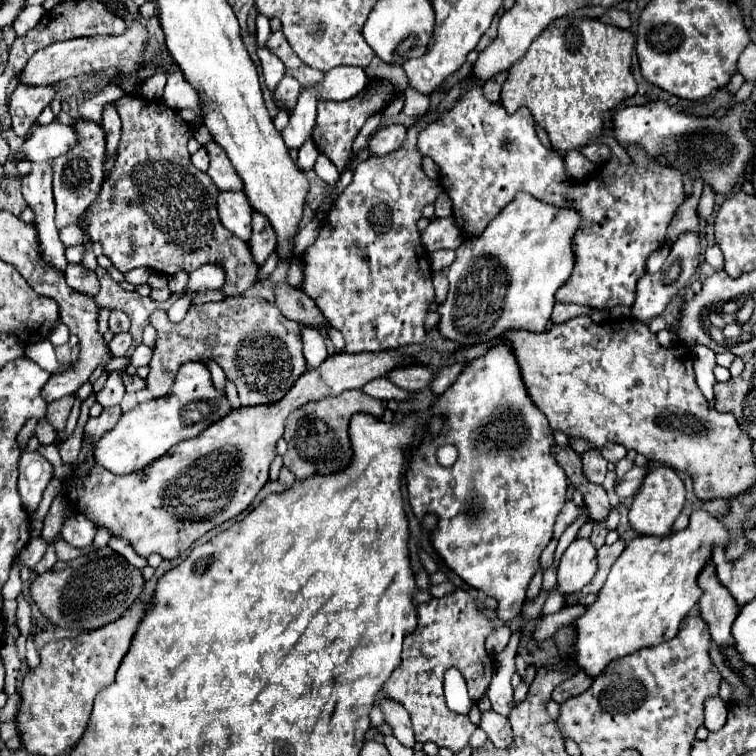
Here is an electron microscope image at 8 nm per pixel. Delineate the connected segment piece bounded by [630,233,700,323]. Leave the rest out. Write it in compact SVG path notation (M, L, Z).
M682 233L680 239L672 245L670 255L666 257L662 269L658 273L646 273L640 281L638 281L638 291L636 291L636 301L632 305L630 315L636 321L650 321L654 317L660 317L666 307L670 305L670 301L690 283L690 279L694 277L696 269L700 265L700 237L696 233Z

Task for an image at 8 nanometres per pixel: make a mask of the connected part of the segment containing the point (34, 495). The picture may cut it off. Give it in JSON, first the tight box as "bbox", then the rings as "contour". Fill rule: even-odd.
{"bbox":[18,453,54,513],"contour":[[[22,453],[18,461],[18,491],[22,497],[22,505],[28,513],[32,513],[48,483],[54,479],[54,467],[48,459],[44,459],[38,453]]]}

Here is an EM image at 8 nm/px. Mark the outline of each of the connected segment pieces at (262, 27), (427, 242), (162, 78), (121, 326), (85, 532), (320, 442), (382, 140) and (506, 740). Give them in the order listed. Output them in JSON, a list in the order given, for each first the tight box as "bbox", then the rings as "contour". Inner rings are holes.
[{"bbox":[256,13,272,45],"contour":[[[258,13],[256,25],[258,25],[258,31],[256,31],[256,41],[258,41],[258,45],[266,45],[268,37],[272,35],[272,31],[270,31],[270,25],[268,25],[268,19],[266,19],[262,13]]]},{"bbox":[422,219,464,253],"contour":[[[432,219],[430,225],[422,231],[422,245],[428,253],[438,249],[456,249],[464,241],[454,219]]]},{"bbox":[140,73,166,101],"contour":[[[156,73],[156,75],[148,77],[148,81],[142,83],[142,87],[140,87],[140,95],[142,95],[144,99],[148,99],[148,101],[162,99],[164,85],[166,85],[166,73]]]},{"bbox":[110,311,130,333],"contour":[[[112,311],[112,315],[110,315],[110,331],[112,333],[122,333],[122,331],[128,331],[128,327],[130,327],[128,315],[124,315],[120,311]]]},{"bbox":[62,515,96,549],"contour":[[[72,515],[64,521],[64,527],[62,527],[62,537],[76,549],[86,549],[92,545],[92,539],[96,535],[96,529],[94,525],[84,519],[84,515]]]},{"bbox":[284,389,384,479],"contour":[[[352,389],[344,391],[336,397],[326,397],[316,403],[308,403],[300,409],[296,409],[288,421],[284,439],[288,443],[288,451],[284,455],[284,465],[296,475],[296,479],[306,479],[316,473],[334,473],[344,469],[348,465],[352,449],[348,443],[348,421],[354,413],[370,413],[374,417],[380,417],[384,413],[382,401]]]},{"bbox":[370,125,406,155],"contour":[[[390,125],[384,129],[378,129],[374,137],[370,139],[370,153],[372,155],[384,155],[396,151],[402,141],[406,139],[406,127],[404,125]]]},{"bbox":[478,711,512,747],"contour":[[[484,711],[480,717],[480,725],[478,725],[488,739],[496,745],[496,747],[508,747],[512,743],[512,729],[510,729],[510,721],[508,717],[498,715],[496,711]]]}]

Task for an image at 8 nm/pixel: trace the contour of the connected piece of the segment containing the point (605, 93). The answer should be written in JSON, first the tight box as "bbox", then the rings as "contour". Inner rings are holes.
{"bbox":[500,17,636,153],"contour":[[[560,17],[548,25],[540,37],[532,41],[528,53],[516,61],[508,69],[508,79],[502,85],[500,101],[508,113],[518,107],[528,107],[534,115],[534,121],[546,129],[550,143],[554,149],[566,153],[572,149],[580,149],[592,139],[596,139],[602,131],[602,115],[604,111],[614,109],[624,99],[636,93],[636,81],[630,73],[630,61],[634,51],[634,37],[626,29],[618,29],[602,23],[600,19],[590,17]]]}

